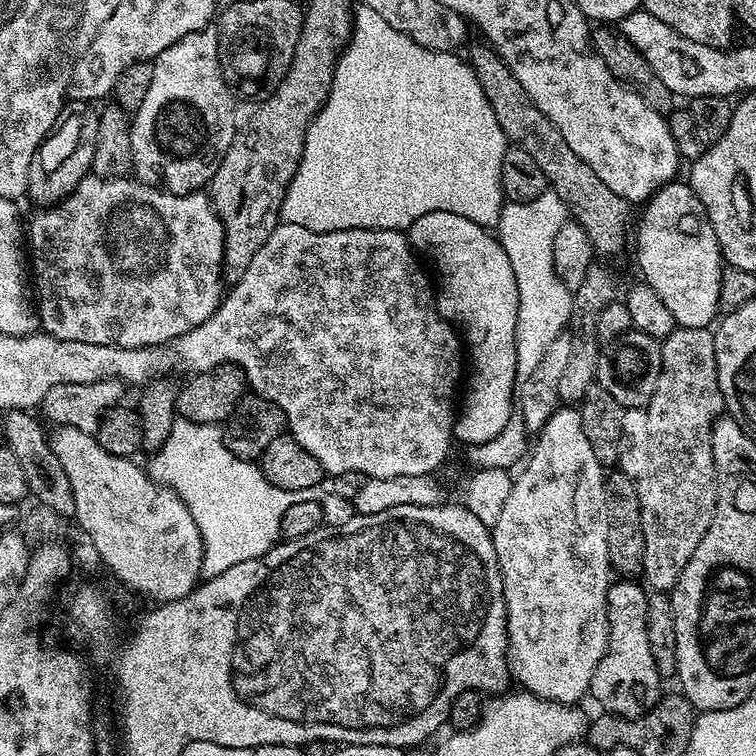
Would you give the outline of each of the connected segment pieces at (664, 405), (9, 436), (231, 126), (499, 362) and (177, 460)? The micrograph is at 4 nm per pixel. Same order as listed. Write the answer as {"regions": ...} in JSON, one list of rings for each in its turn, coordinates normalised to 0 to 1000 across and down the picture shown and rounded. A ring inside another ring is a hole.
{"regions":[[[[894,433],[872,456],[873,492],[864,524],[854,536],[860,553],[862,612],[840,642],[849,685],[849,767],[862,783],[888,784],[929,706],[939,701],[950,664],[950,638],[942,599],[942,560],[959,544],[944,479],[944,443],[937,434]]],[[[17,540],[7,544],[4,586],[13,595],[19,595],[29,622],[34,626],[34,643],[38,652],[53,665],[54,673],[73,677],[81,685],[95,685],[101,680],[98,648],[93,643],[93,632],[87,632],[87,622],[82,622],[79,607],[69,598],[65,578],[58,577],[53,567],[54,557],[42,552],[41,544],[30,540]],[[53,560],[53,561],[52,561]]],[[[279,36],[220,61],[201,85],[198,119],[173,155],[176,224],[208,222],[216,247],[237,259],[266,253],[312,181],[315,159],[312,164],[307,132],[308,123],[291,94],[291,50]]],[[[570,280],[569,283],[558,283],[558,288],[553,288],[537,303],[540,321],[544,323],[546,333],[554,336],[562,345],[577,353],[577,365],[574,360],[574,370],[579,377],[579,385],[575,388],[577,407],[582,413],[582,419],[593,425],[599,434],[604,435],[611,446],[612,454],[616,456],[616,476],[624,480],[624,499],[619,503],[619,520],[612,520],[611,533],[606,540],[606,549],[601,562],[601,577],[604,583],[608,582],[614,590],[626,587],[640,587],[643,583],[659,582],[668,575],[667,565],[676,556],[680,556],[680,520],[685,507],[683,495],[683,464],[680,463],[680,447],[683,446],[683,427],[685,426],[685,373],[680,373],[680,356],[675,352],[675,341],[669,341],[669,331],[664,331],[661,319],[647,303],[632,299],[627,294],[622,294],[622,288],[611,288],[611,283],[595,283],[594,280]]],[[[234,553],[228,561],[220,585],[200,599],[201,610],[193,614],[193,623],[202,635],[216,644],[228,646],[241,659],[243,668],[251,675],[257,690],[265,694],[265,706],[270,718],[267,758],[271,763],[294,759],[294,754],[304,754],[304,749],[315,749],[315,743],[331,743],[331,738],[341,738],[352,733],[372,713],[370,692],[373,680],[378,680],[389,664],[414,660],[414,648],[385,651],[373,648],[358,640],[344,626],[343,612],[321,608],[311,603],[296,587],[296,573],[287,562],[263,561]]]]}

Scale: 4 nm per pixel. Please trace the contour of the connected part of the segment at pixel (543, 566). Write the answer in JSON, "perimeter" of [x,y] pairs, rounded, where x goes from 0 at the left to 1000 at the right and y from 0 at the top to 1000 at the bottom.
{"perimeter":[[[741,537],[712,573],[709,589],[704,593],[704,604],[698,615],[679,634],[675,656],[656,694],[648,698],[653,717],[653,733],[659,733],[659,749],[664,759],[667,776],[667,795],[672,813],[672,881],[676,893],[688,903],[687,909],[694,915],[702,915],[713,926],[731,926],[733,930],[762,931],[771,921],[779,919],[786,897],[786,886],[791,876],[796,876],[796,865],[804,853],[804,775],[807,771],[807,747],[804,745],[804,724],[802,722],[802,701],[804,700],[804,681],[802,664],[804,648],[802,644],[800,615],[786,606],[786,594],[775,581],[775,569],[767,562],[767,548],[761,538]]]}

